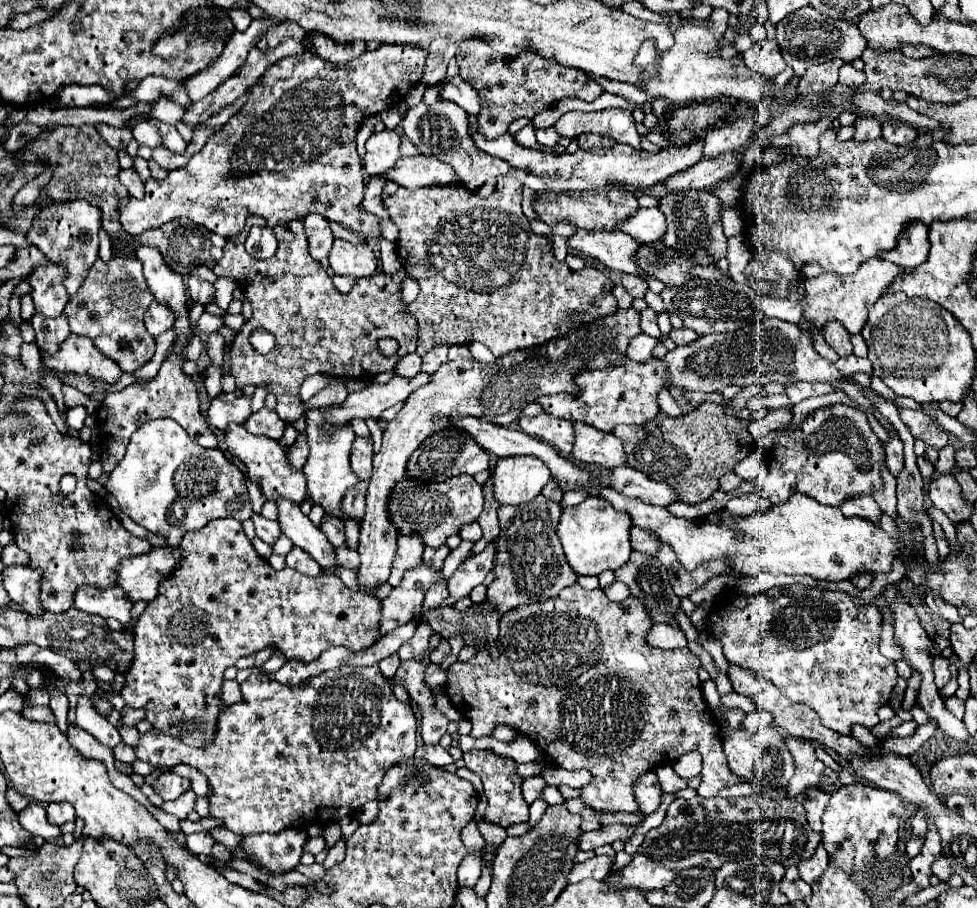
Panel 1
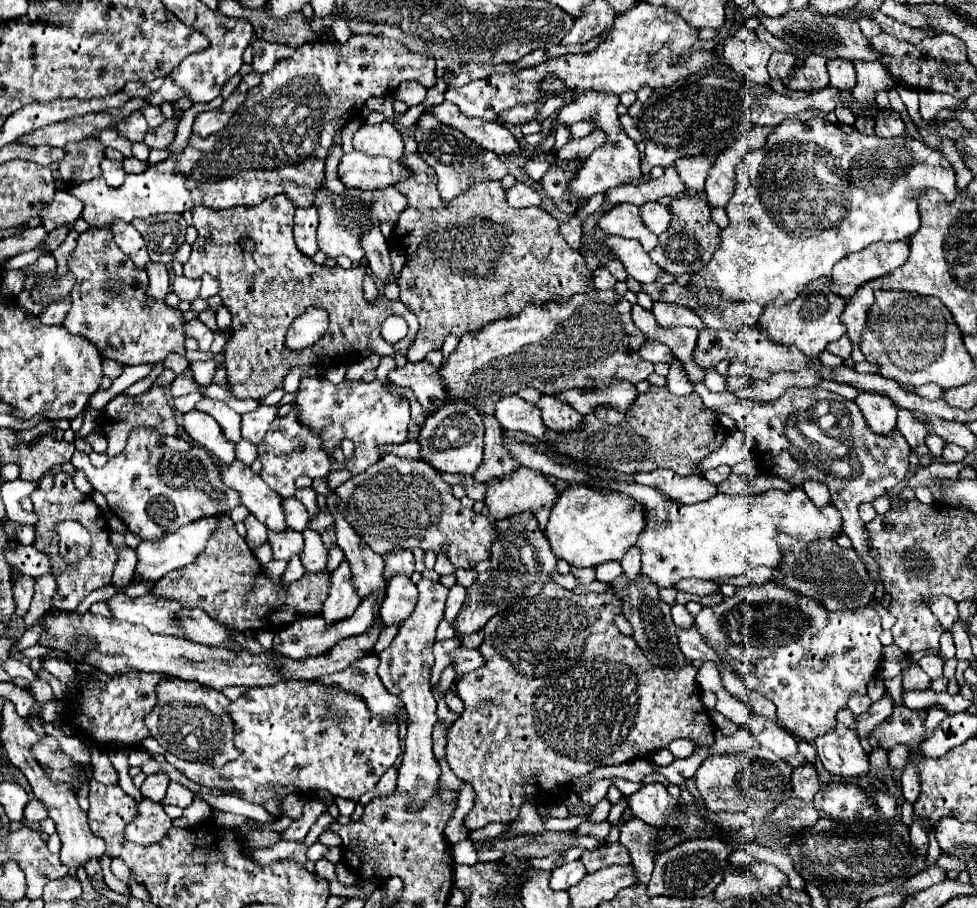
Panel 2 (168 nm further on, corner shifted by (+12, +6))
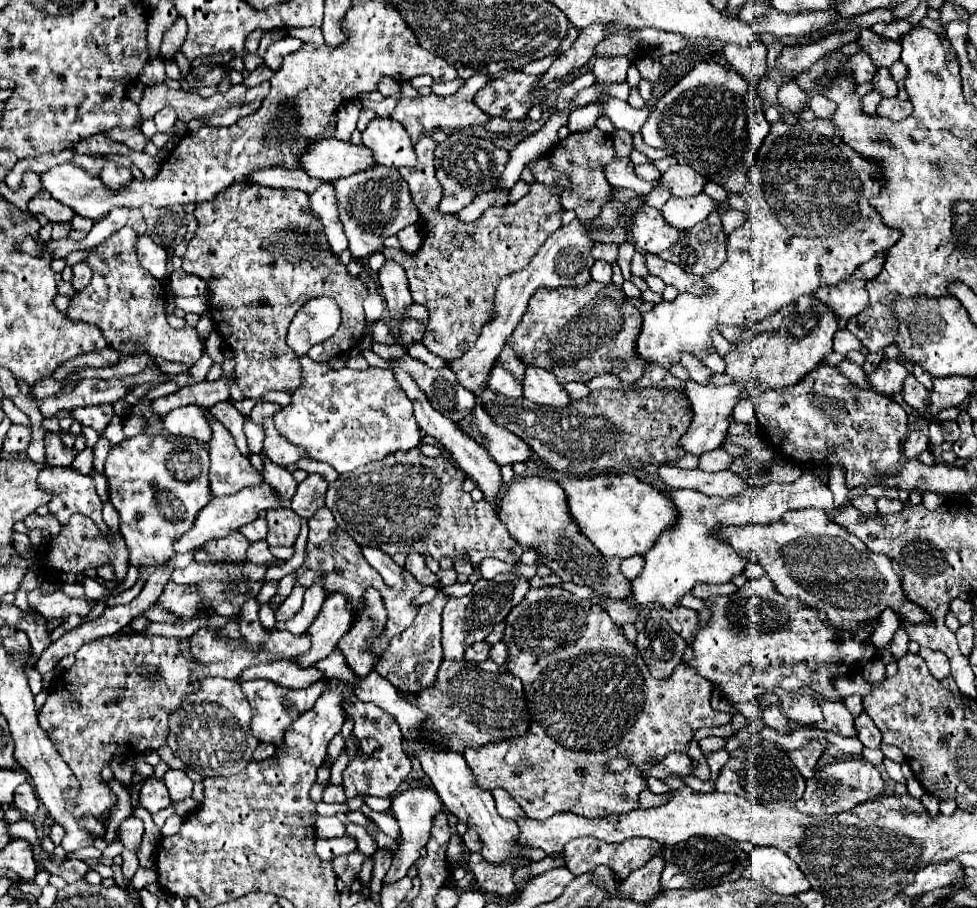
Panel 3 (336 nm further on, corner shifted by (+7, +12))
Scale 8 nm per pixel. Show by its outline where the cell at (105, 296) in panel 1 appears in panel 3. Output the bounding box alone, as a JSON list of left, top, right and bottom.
[67,226,205,366]

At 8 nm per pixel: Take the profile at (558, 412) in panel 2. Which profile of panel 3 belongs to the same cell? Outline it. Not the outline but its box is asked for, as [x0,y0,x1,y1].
[523,364,569,406]

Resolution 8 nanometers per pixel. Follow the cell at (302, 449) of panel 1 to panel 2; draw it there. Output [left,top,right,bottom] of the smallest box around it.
[258,404,330,498]

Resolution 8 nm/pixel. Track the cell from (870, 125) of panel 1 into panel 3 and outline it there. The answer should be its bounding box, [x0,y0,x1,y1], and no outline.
[873,68,897,98]

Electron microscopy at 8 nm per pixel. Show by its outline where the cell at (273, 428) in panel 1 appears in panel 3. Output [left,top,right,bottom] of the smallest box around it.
[251,400,281,424]

